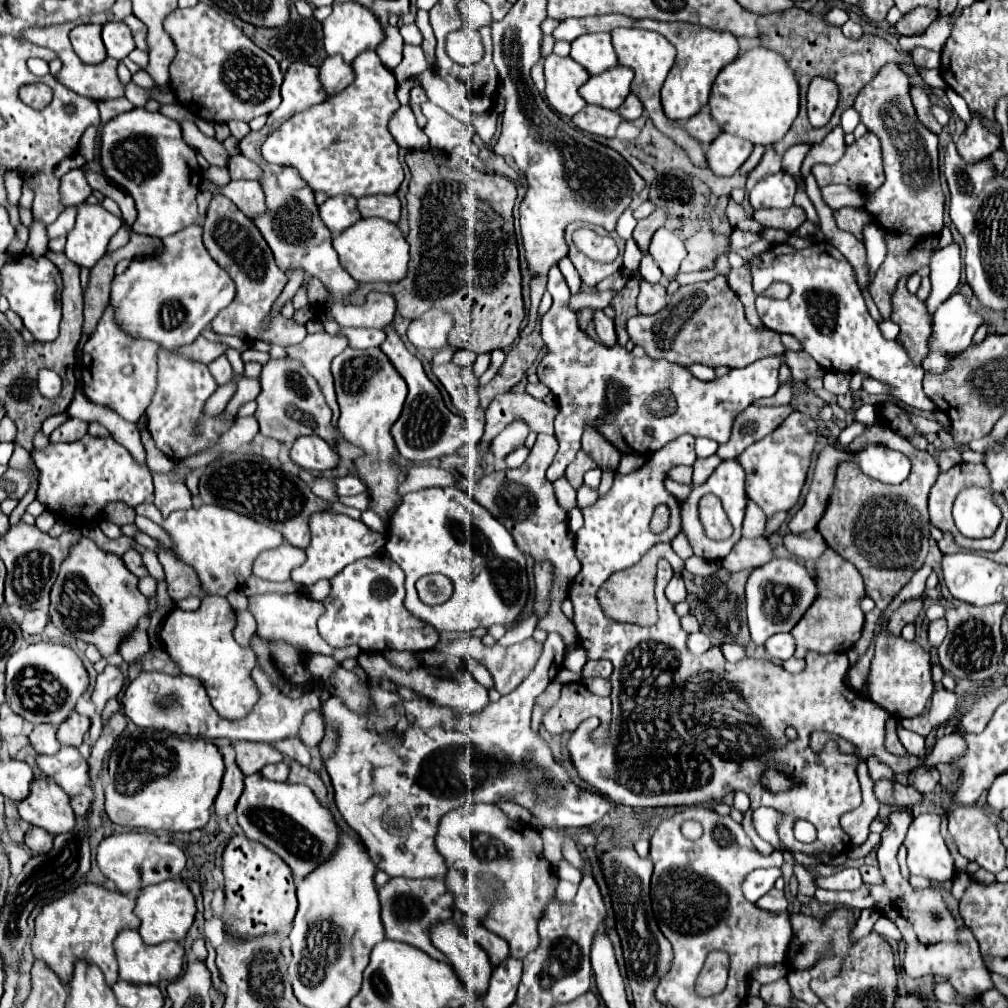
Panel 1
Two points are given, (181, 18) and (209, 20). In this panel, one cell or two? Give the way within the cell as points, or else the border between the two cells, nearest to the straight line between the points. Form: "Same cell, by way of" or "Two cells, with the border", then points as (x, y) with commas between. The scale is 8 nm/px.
Same cell, by way of (194, 22)

